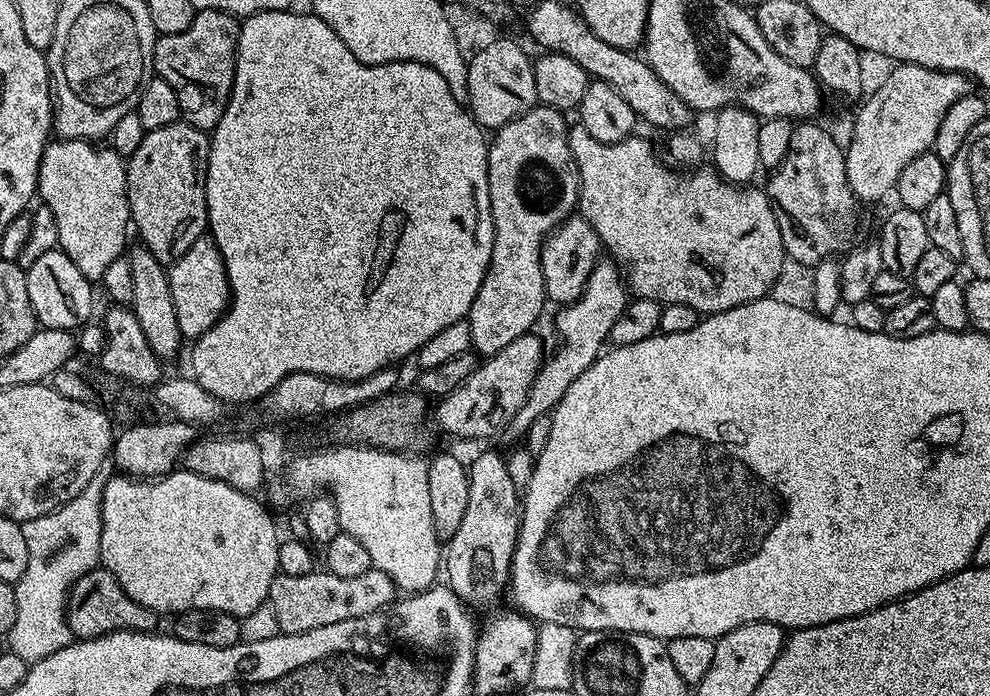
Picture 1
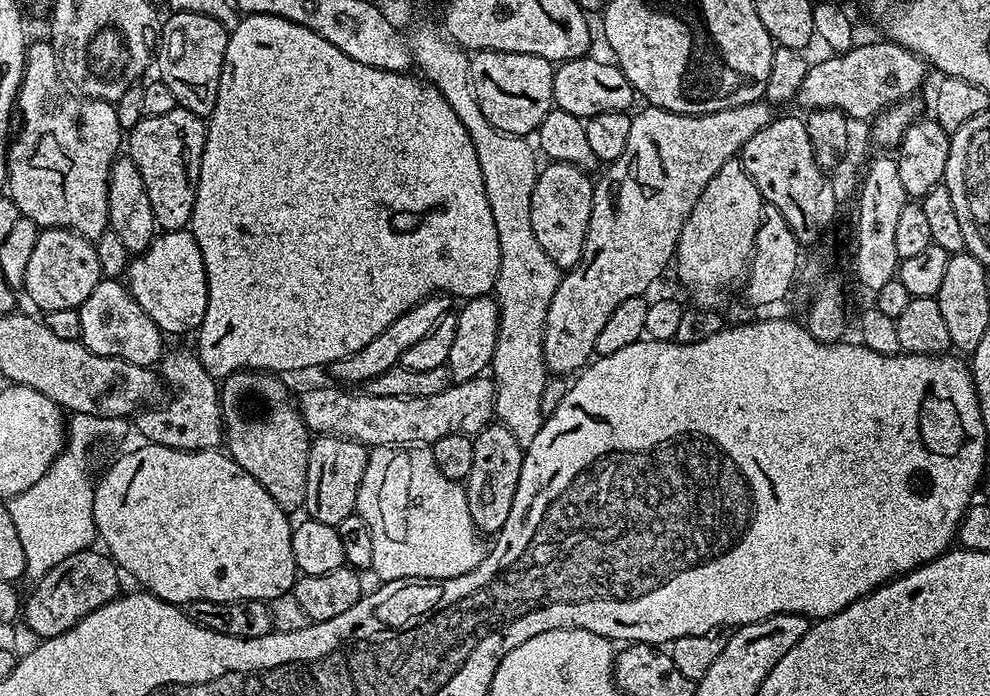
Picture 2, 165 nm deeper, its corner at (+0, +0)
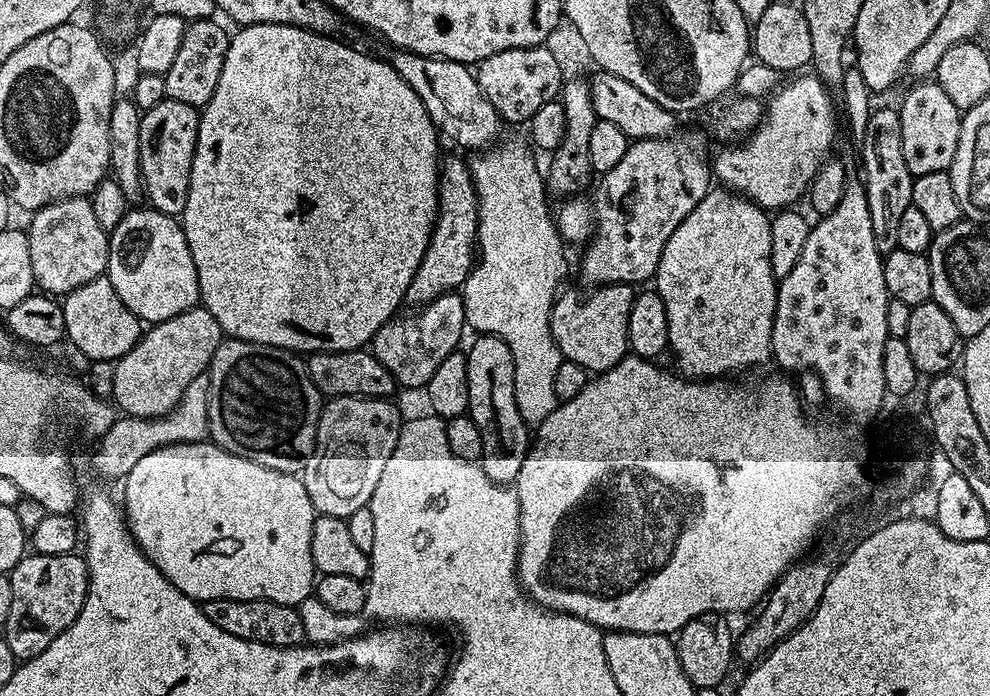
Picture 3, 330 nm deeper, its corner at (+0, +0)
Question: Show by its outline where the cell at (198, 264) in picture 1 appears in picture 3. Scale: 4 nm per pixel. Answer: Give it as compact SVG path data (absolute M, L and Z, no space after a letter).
M133 207L110 233L106 274L110 278L110 286L118 290L118 298L126 302L126 310L151 326L197 307L200 304L200 287L183 223L177 217L162 214L157 208L143 207Z

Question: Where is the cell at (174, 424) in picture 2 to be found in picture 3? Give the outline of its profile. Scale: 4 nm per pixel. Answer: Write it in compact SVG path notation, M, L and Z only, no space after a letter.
M203 306L174 314L166 322L151 325L139 342L125 356L115 361L111 399L125 417L157 419L174 410L183 392L198 374L207 372L214 358L214 350L225 339L218 326L218 318Z

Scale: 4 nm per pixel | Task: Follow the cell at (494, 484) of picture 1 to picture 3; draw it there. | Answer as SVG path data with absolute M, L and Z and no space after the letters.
M477 335L467 350L468 415L481 431L483 472L501 486L515 483L525 454L531 447L530 428L518 412L514 398L514 360L509 346L496 335Z

